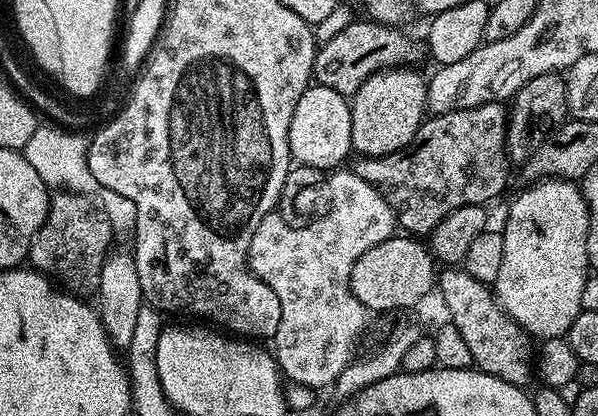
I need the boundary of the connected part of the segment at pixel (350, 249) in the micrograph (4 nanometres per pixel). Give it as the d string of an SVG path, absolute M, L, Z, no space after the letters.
M351 170L338 171L336 177L339 202L333 216L329 216L325 224L317 224L317 228L307 226L306 232L292 232L291 226L283 222L280 214L268 212L251 238L247 265L264 284L275 290L275 298L279 298L279 306L285 311L284 321L275 337L275 359L282 377L294 385L314 390L328 389L335 384L340 372L354 359L357 339L369 324L370 309L365 308L349 288L355 262L359 262L364 252L379 246L395 232L393 208L370 184L363 182L363 178Z

